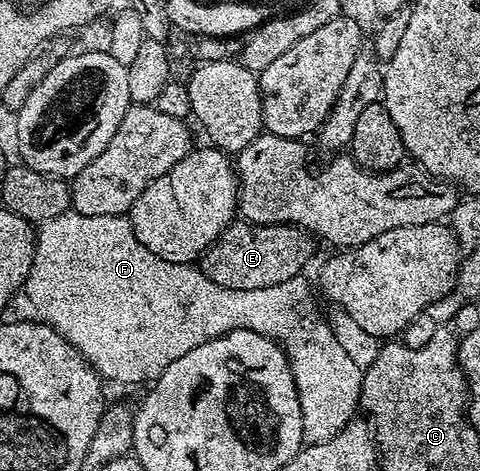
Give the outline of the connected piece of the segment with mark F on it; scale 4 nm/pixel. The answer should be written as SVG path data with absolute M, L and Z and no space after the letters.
M70 212L36 227L33 263L23 294L37 309L36 317L40 321L46 326L54 326L77 347L85 361L99 371L102 379L109 381L110 378L113 382L152 383L171 360L187 356L191 348L199 348L199 344L207 340L231 330L259 332L280 344L289 357L289 367L299 392L305 442L326 442L335 433L333 390L360 391L363 368L353 363L339 340L335 340L332 325L321 319L321 310L305 277L304 273L296 274L291 280L283 280L283 284L271 284L271 288L223 288L223 284L215 284L215 280L207 277L196 265L163 260L155 256L155 252L147 252L147 248L139 244L128 217L83 216Z

